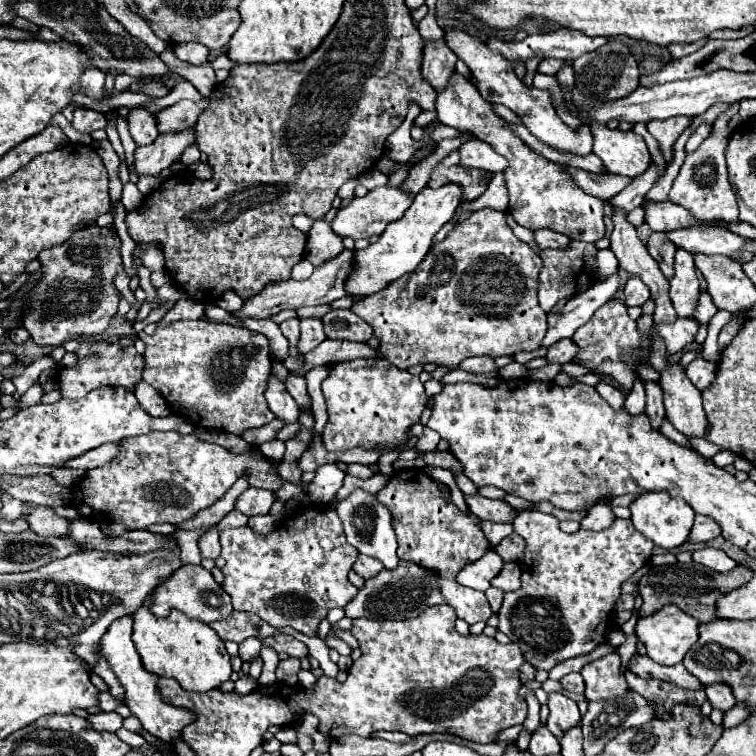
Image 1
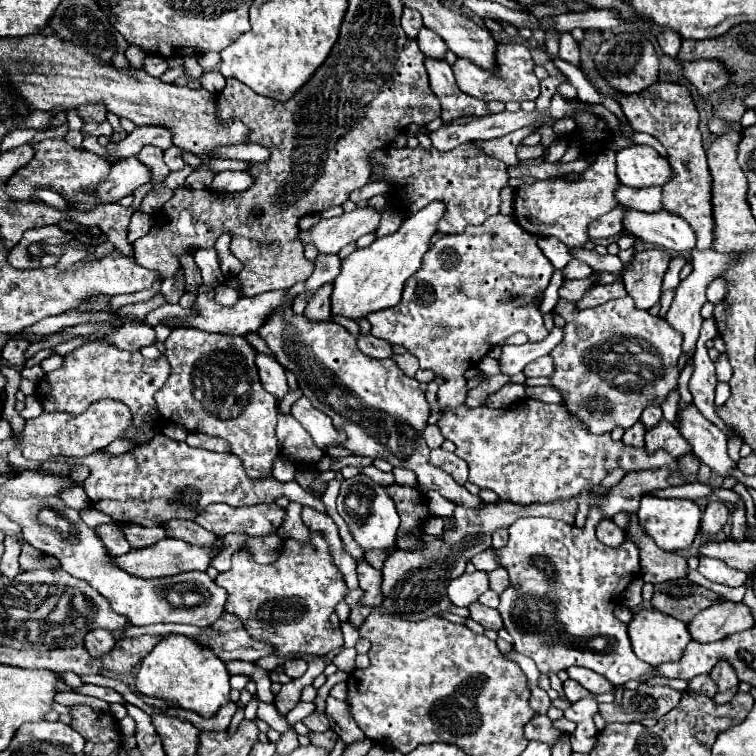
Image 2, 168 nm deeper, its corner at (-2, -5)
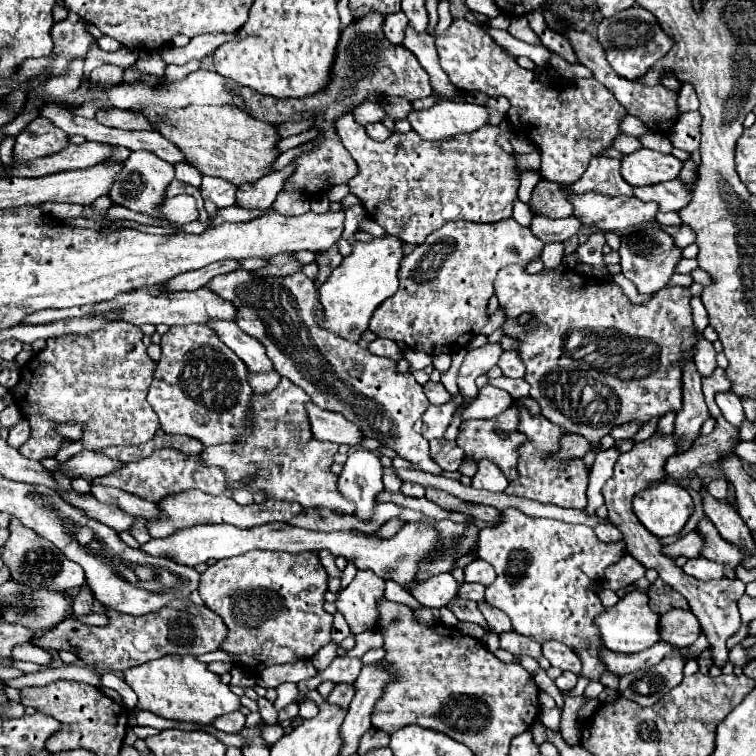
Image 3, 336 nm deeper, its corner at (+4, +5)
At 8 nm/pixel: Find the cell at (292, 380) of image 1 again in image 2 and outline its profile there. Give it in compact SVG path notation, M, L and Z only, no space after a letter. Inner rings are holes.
M301 396L293 406L291 406L291 416L301 422L301 426L311 434L315 444L319 444L321 450L327 446L337 446L343 442L341 432L337 432L331 424L331 418L323 412L319 412L305 396Z

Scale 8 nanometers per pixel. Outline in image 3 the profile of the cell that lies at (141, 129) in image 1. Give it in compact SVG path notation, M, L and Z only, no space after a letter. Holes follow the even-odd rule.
M137 150L137 152L131 152L131 156L125 160L123 170L117 174L115 184L109 190L109 198L117 206L147 214L147 216L157 218L157 220L163 220L163 214L157 208L165 202L165 188L171 184L173 178L175 178L175 168L169 162L161 160L153 152Z

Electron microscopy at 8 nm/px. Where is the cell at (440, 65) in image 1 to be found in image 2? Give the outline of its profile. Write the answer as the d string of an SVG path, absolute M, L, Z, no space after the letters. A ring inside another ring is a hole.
M423 28L423 30L419 32L417 42L419 42L419 48L423 50L423 54L425 54L427 58L445 60L447 44L443 44L443 40L439 40L439 36L435 36L435 32L431 32L429 28Z

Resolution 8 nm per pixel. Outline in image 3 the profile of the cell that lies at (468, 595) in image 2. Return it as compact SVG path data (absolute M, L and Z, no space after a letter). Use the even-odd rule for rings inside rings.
M445 572L417 582L409 592L425 608L443 608L451 598L457 596L457 582L449 572Z

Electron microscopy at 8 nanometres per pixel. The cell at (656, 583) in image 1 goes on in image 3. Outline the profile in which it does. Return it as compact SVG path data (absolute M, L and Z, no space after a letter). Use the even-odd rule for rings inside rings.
M657 578L649 586L647 594L649 594L649 606L657 614L665 614L673 608L689 608L685 598L681 594L677 594L677 590L673 590L669 584L665 584L661 578Z

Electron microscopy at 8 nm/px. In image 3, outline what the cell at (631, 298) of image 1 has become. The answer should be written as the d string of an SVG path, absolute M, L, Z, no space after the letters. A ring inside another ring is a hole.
M649 224L643 226L627 236L621 236L621 248L619 248L619 256L621 256L621 272L625 278L629 278L637 290L641 294L653 294L659 288L663 288L669 278L675 272L675 266L679 264L681 256L681 248L675 246L673 238L659 226Z

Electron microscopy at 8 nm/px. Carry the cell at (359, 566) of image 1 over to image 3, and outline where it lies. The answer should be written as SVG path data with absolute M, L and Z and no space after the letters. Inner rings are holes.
M359 570L353 582L337 596L337 610L345 616L353 634L367 632L377 626L379 608L377 602L383 598L385 582L369 570Z

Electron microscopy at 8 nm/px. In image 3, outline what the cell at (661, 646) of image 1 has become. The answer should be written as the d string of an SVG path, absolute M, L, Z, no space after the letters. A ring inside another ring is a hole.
M641 590L627 592L615 606L605 608L605 614L599 614L593 624L599 628L599 638L605 648L613 652L627 652L635 654L641 650L651 648L655 642L659 642L659 614L649 610L649 598Z

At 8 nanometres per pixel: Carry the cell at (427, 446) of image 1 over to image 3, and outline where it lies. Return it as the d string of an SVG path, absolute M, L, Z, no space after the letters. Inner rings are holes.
M449 400L441 406L429 406L427 412L423 414L423 438L427 440L433 440L433 438L443 438L447 426L451 424L453 420L453 414L455 410L459 408L457 402Z

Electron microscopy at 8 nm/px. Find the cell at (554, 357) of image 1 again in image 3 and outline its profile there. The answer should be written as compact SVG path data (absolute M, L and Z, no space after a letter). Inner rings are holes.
M505 350L501 354L497 366L503 370L503 376L507 376L507 378L523 378L525 376L525 366L523 366L519 354L515 354L515 350Z

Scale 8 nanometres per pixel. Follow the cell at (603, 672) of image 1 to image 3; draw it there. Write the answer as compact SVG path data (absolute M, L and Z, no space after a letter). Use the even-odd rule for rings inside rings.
M549 640L549 642L541 644L541 650L543 650L543 656L551 662L551 666L557 666L561 670L571 670L573 674L581 672L579 656L571 648L567 648L565 644Z

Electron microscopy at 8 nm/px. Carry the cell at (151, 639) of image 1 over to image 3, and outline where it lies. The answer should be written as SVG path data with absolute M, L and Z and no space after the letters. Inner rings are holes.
M195 656L159 658L125 670L123 680L139 696L139 704L133 708L135 712L149 710L161 718L175 722L213 724L219 716L241 708L240 698L229 690L227 684L221 682L217 674L207 670L207 664L197 662Z

